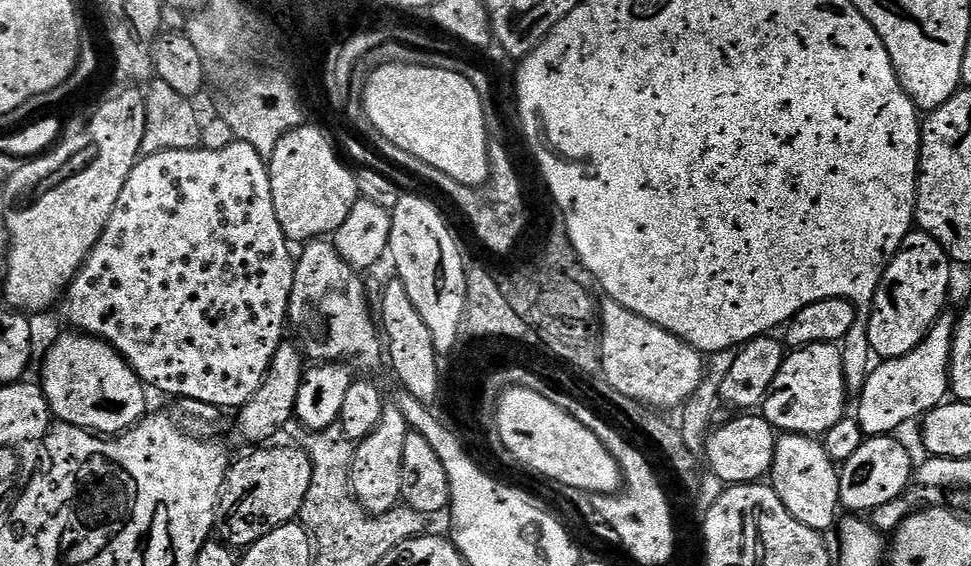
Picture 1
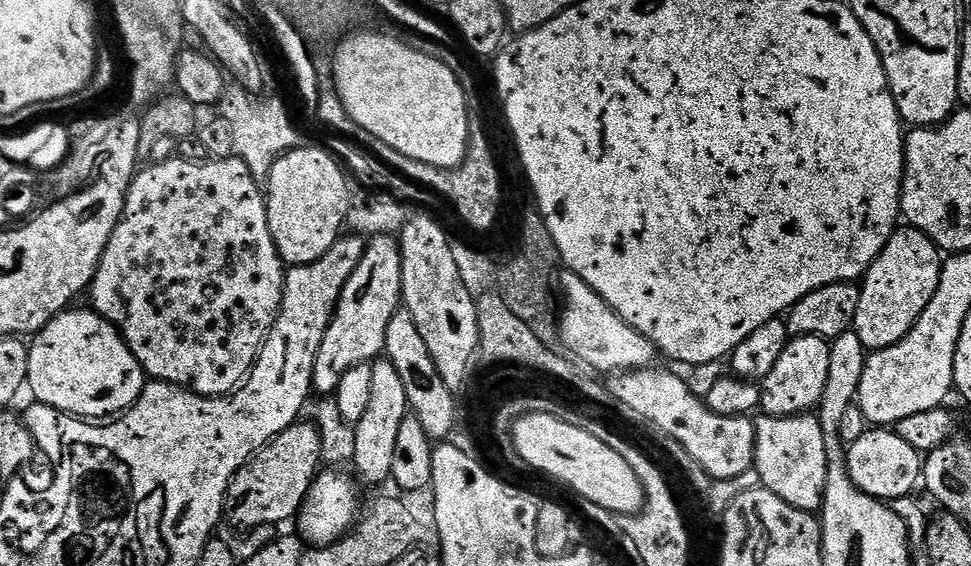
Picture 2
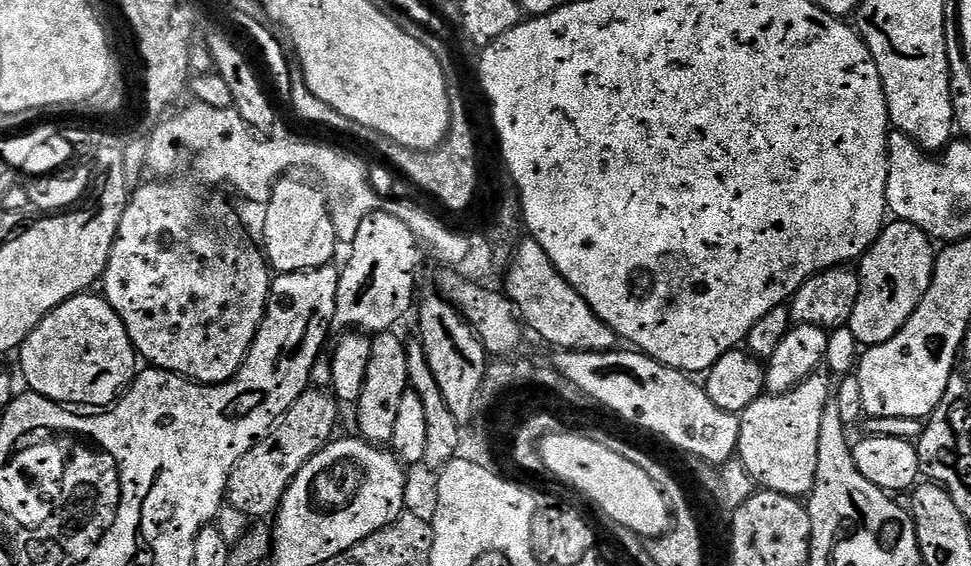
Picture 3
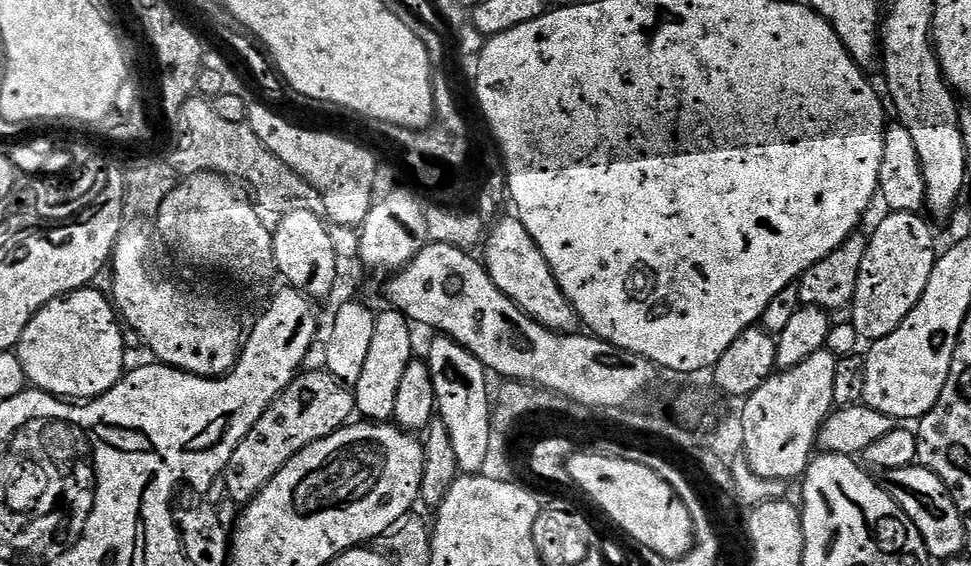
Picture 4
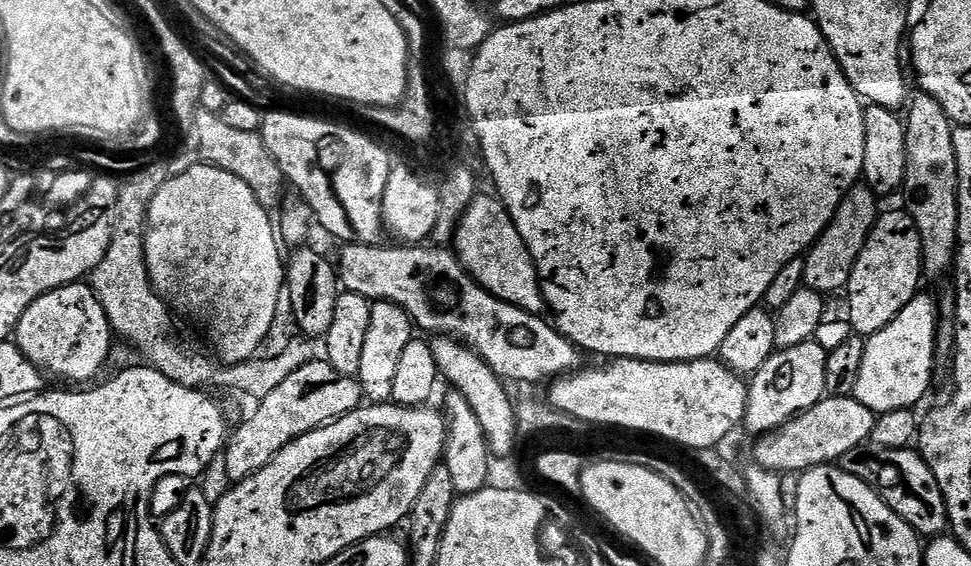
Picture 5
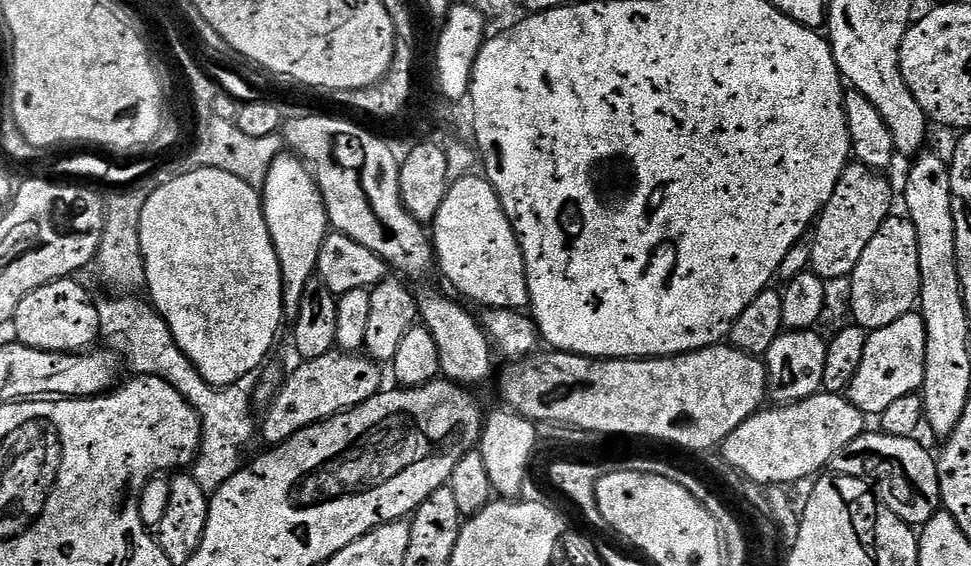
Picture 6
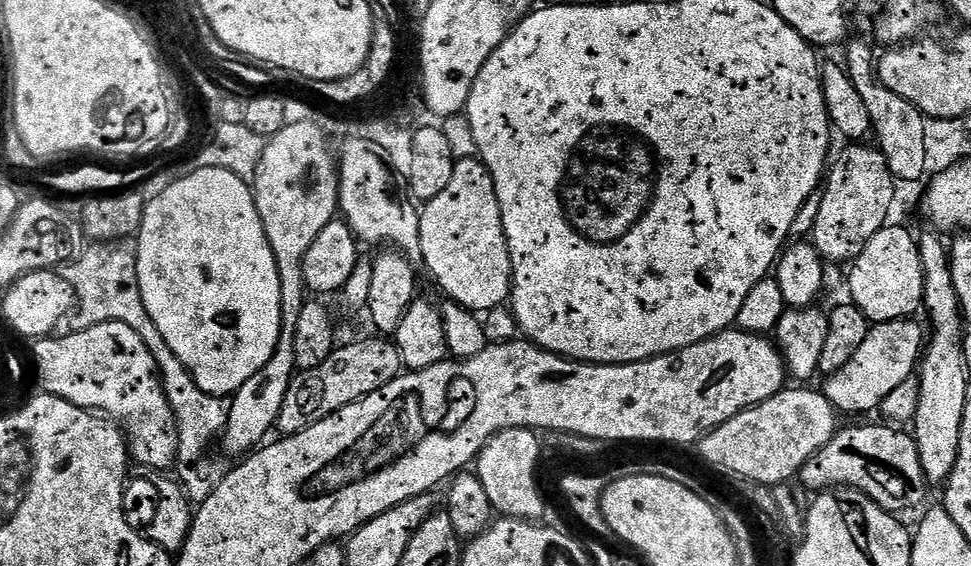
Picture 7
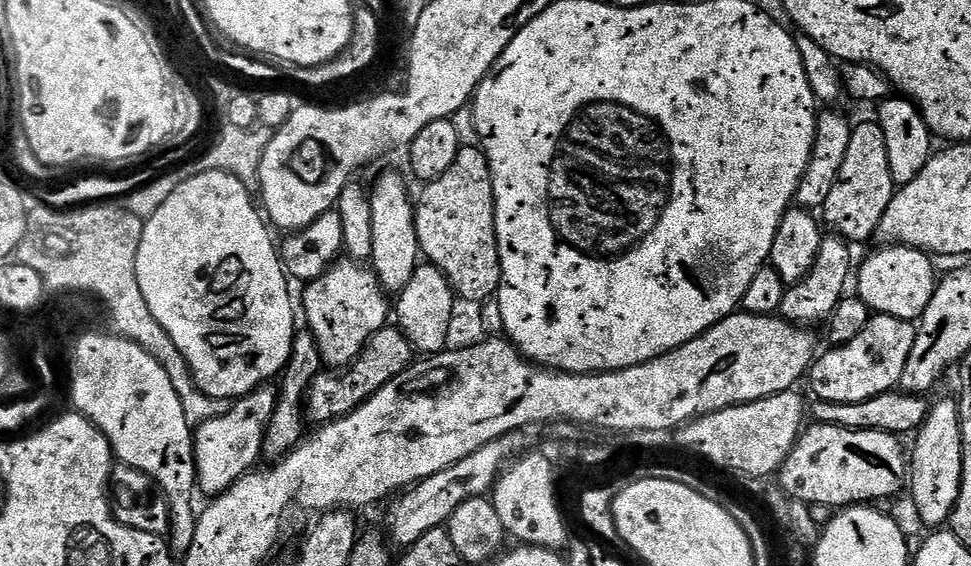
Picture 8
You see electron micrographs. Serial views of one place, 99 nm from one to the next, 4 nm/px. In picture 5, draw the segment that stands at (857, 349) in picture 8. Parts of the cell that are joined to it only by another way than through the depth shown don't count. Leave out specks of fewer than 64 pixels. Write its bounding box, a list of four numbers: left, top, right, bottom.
[852,294,938,413]

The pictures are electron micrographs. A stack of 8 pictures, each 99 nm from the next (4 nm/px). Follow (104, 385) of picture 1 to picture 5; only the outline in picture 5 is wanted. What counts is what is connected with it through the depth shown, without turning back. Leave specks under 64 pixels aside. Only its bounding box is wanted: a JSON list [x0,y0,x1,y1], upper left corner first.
[14,282,114,382]

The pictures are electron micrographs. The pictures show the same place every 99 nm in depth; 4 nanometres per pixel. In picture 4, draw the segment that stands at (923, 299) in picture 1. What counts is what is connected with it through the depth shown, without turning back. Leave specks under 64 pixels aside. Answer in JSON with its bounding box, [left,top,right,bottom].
[850,212,938,342]

